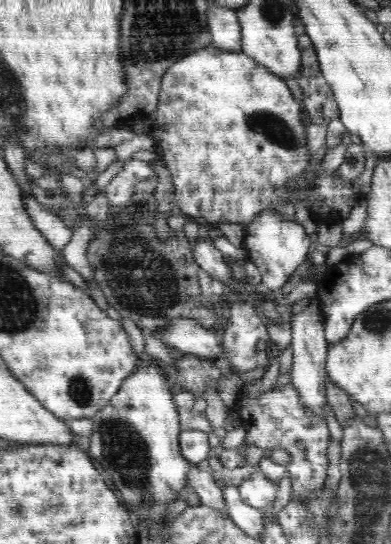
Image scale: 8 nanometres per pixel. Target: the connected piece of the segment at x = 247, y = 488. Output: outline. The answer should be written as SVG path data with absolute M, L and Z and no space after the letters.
M259 470L250 474L240 486L238 486L242 500L258 510L272 506L276 500L278 484L264 476Z

